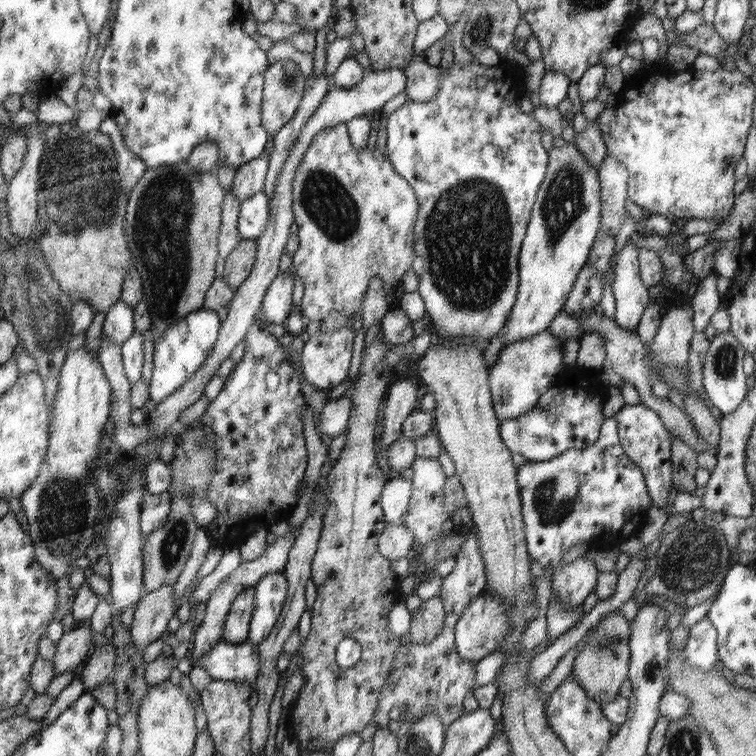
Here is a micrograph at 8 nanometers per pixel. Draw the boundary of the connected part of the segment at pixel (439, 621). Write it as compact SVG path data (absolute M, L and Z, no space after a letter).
M439 596L421 601L418 609L411 612L408 639L415 643L430 643L444 625L444 607Z

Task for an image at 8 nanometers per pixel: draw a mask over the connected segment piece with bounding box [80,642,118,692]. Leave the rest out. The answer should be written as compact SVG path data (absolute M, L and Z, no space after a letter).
M111 642L104 646L97 647L96 651L90 656L90 661L86 662L84 670L80 675L84 692L92 692L100 683L111 680L114 672L117 648Z

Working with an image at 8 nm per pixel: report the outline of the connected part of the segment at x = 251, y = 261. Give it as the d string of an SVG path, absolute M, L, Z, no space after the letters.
M240 239L236 248L226 257L220 278L233 289L249 278L257 262L257 242L255 239Z

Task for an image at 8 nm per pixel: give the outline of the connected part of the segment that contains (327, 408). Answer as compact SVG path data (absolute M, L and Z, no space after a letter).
M350 396L334 400L328 400L322 408L322 412L318 414L318 428L322 434L330 436L333 439L339 437L346 426L349 426L348 416L351 416L353 403Z

